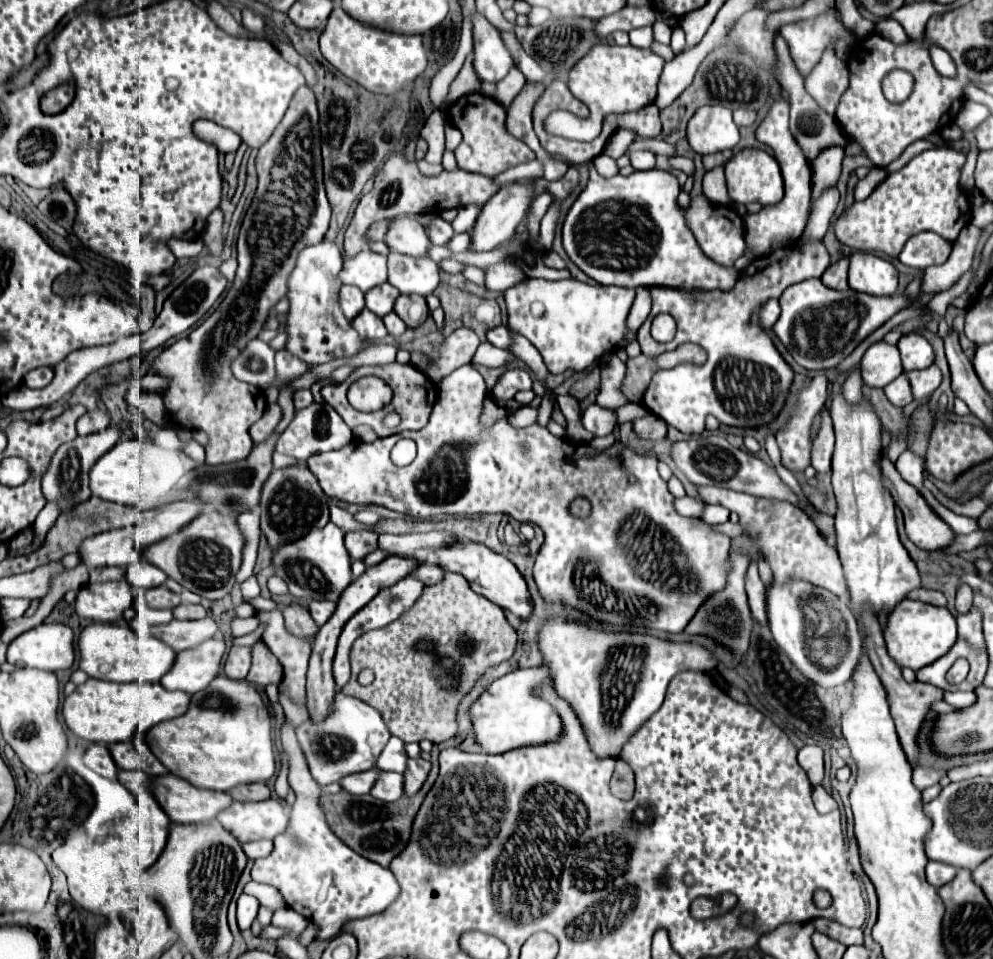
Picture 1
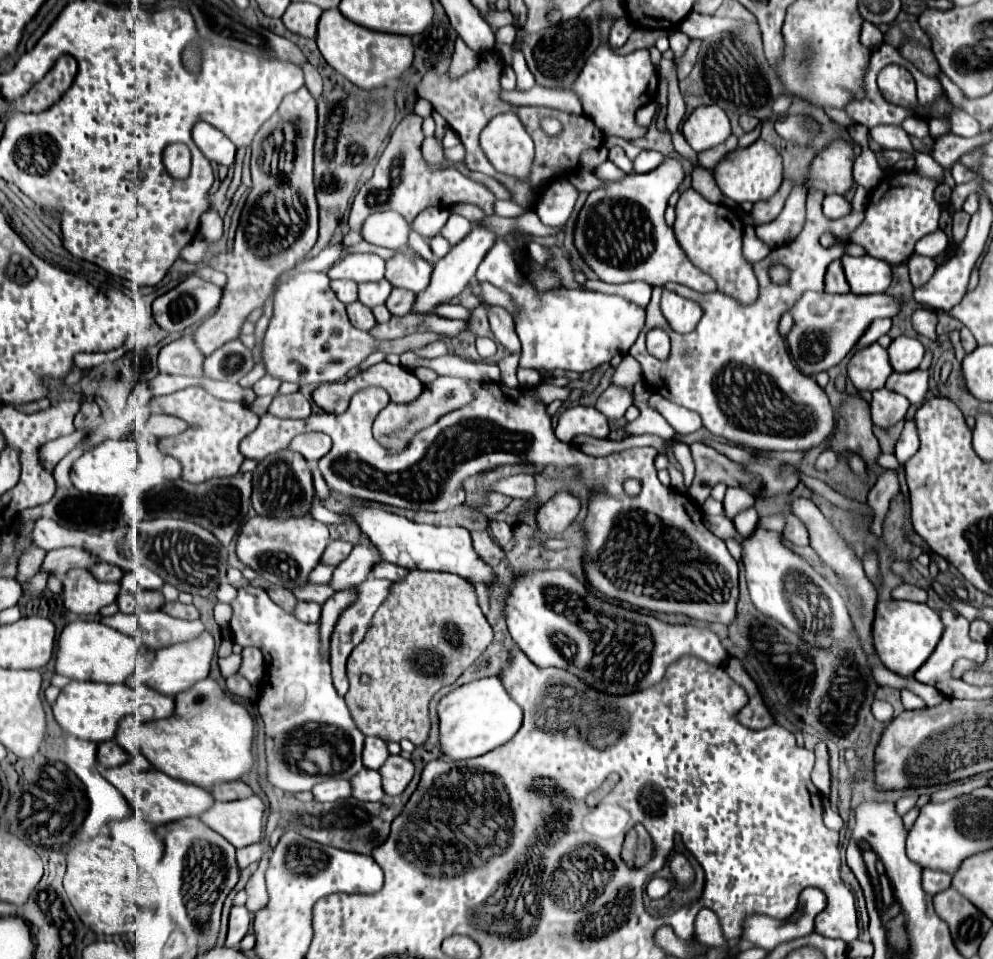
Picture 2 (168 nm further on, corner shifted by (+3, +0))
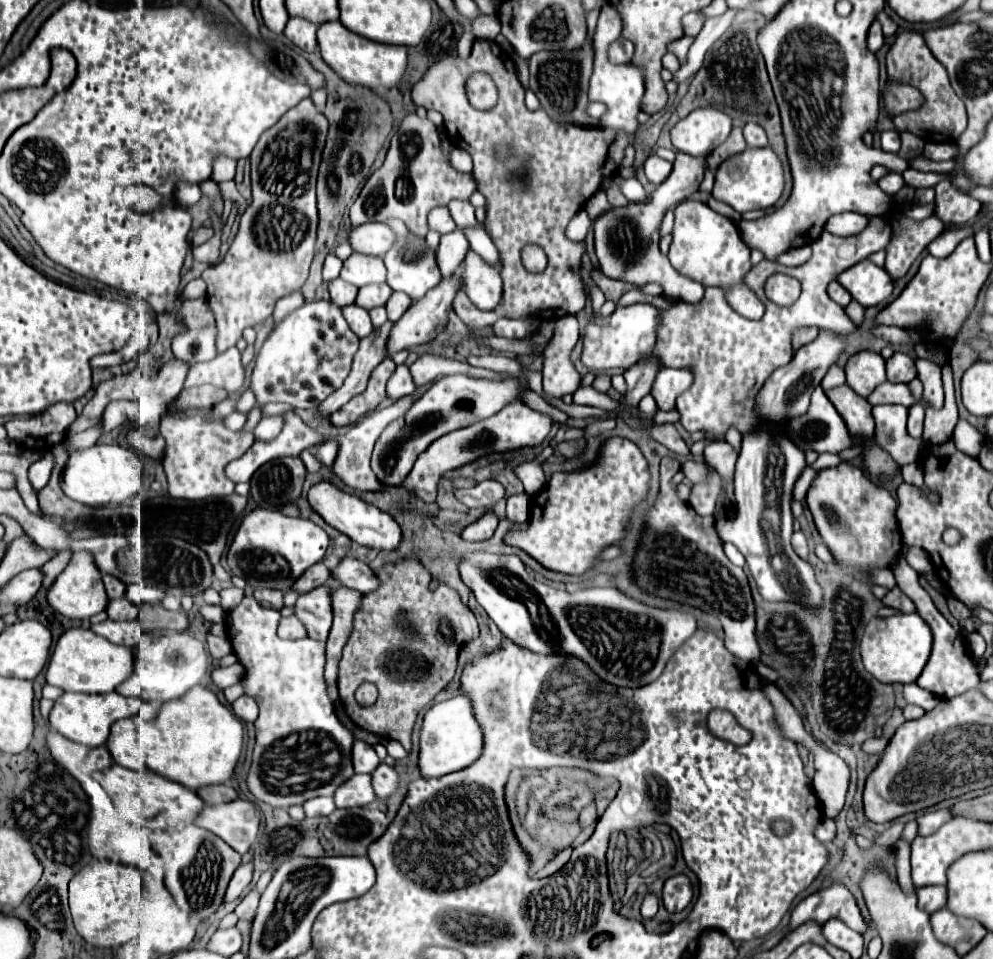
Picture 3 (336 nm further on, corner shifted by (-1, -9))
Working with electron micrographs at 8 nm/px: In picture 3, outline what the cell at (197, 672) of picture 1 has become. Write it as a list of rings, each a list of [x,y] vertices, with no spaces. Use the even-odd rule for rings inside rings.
[[[173,635],[173,637],[149,637],[135,647],[135,671],[133,675],[117,687],[117,691],[125,697],[141,697],[145,701],[171,701],[183,697],[191,687],[199,685],[207,675],[209,653],[205,643],[191,635]]]

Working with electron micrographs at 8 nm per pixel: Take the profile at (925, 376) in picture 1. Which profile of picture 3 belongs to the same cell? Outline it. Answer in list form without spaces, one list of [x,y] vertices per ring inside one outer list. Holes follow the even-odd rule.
[[[885,381],[883,385],[879,385],[871,395],[869,395],[871,405],[883,405],[883,403],[899,403],[905,407],[911,407],[917,403],[915,395],[911,393],[907,383],[891,383]]]

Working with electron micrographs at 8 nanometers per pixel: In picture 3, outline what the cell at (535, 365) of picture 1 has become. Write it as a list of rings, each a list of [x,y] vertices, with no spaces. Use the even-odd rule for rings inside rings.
[[[469,251],[463,263],[463,281],[467,281],[467,297],[481,311],[493,311],[501,303],[503,285],[499,273],[491,269],[475,251]]]

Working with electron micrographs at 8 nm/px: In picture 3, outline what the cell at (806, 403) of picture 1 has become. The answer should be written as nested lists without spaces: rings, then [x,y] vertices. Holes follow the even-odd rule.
[[[833,365],[833,367],[827,371],[827,375],[823,377],[821,387],[823,387],[823,391],[829,391],[829,389],[835,389],[835,387],[839,387],[839,385],[843,385],[843,383],[845,383],[845,371],[843,371],[841,367]]]

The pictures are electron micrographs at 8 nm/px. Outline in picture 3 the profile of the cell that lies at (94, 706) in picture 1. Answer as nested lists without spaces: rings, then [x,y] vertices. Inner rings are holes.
[[[63,693],[49,715],[49,723],[55,731],[59,731],[61,735],[65,735],[67,739],[87,745],[87,747],[99,747],[107,743],[111,725],[119,719],[125,717],[139,717],[143,721],[149,721],[151,717],[155,717],[157,713],[157,705],[155,703],[147,703],[135,697],[123,697],[119,693],[107,693],[107,695],[87,695],[87,693]]]

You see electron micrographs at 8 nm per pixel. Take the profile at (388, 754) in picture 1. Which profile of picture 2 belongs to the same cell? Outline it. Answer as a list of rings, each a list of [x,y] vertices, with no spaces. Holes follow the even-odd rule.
[[[365,736],[363,766],[371,768],[371,770],[379,770],[383,766],[383,762],[387,760],[387,756],[389,756],[389,752],[387,752],[383,740],[379,740],[377,736]]]

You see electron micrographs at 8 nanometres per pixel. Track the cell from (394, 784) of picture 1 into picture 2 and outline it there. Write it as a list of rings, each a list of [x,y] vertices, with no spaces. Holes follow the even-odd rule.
[[[363,768],[363,772],[359,772],[359,776],[353,776],[351,778],[351,796],[357,800],[365,800],[365,802],[379,802],[385,796],[379,772]]]

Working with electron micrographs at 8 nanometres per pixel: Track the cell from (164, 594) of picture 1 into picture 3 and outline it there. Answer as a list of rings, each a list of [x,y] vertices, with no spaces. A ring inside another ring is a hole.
[[[121,597],[121,599],[109,601],[109,605],[107,605],[107,615],[109,615],[109,619],[113,619],[113,621],[127,621],[127,619],[137,619],[139,609],[137,609],[127,597]]]

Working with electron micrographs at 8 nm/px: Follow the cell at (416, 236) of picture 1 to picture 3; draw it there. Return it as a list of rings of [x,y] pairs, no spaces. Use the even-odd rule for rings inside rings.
[[[367,223],[351,229],[349,243],[357,253],[383,257],[395,245],[395,231],[385,223]]]

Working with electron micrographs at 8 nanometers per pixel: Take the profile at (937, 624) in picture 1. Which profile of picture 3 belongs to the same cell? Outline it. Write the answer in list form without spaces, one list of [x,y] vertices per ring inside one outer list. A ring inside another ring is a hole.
[[[897,613],[893,617],[875,617],[865,627],[861,641],[861,659],[867,671],[883,683],[915,683],[925,663],[929,661],[933,647],[931,627],[917,613]]]

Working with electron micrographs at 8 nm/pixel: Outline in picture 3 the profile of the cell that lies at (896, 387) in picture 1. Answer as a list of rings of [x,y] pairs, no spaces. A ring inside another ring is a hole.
[[[903,405],[873,407],[875,443],[885,449],[901,467],[915,463],[923,447],[923,441],[915,441],[907,433],[907,415],[909,411]]]

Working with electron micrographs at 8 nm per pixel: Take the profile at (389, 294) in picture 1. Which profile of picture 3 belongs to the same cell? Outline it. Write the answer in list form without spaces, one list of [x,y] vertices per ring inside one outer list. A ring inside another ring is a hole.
[[[367,285],[367,287],[361,287],[359,289],[359,295],[357,295],[357,305],[361,305],[363,309],[373,309],[373,307],[383,307],[387,303],[387,299],[391,297],[393,289],[389,285]]]

